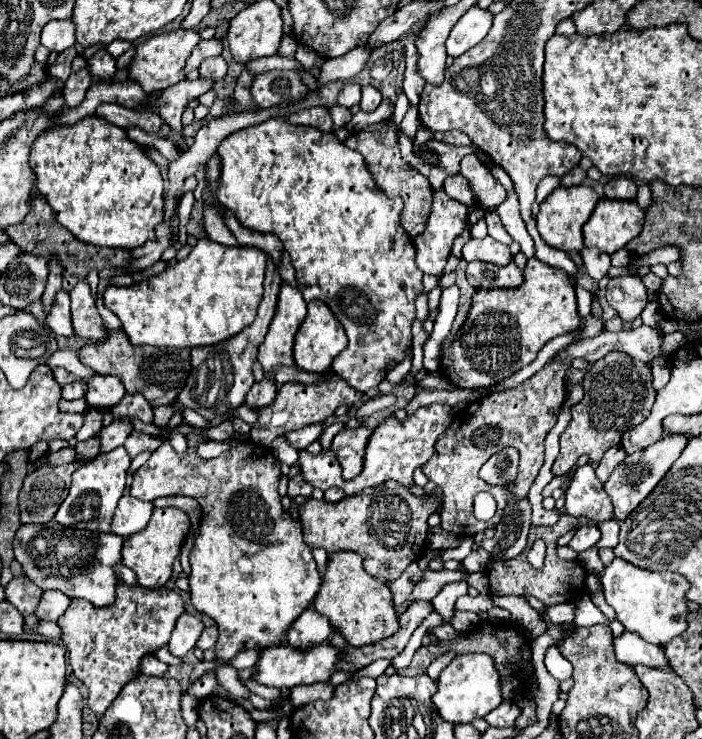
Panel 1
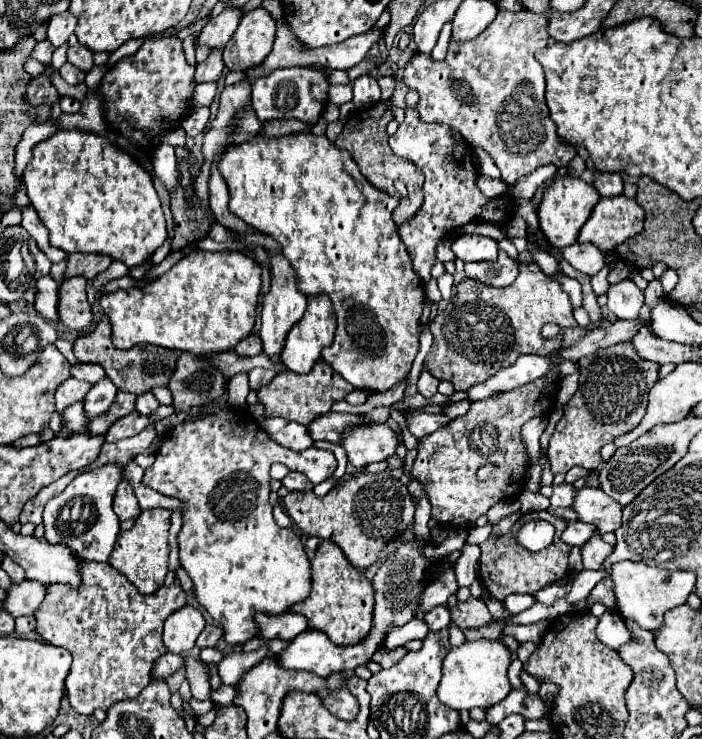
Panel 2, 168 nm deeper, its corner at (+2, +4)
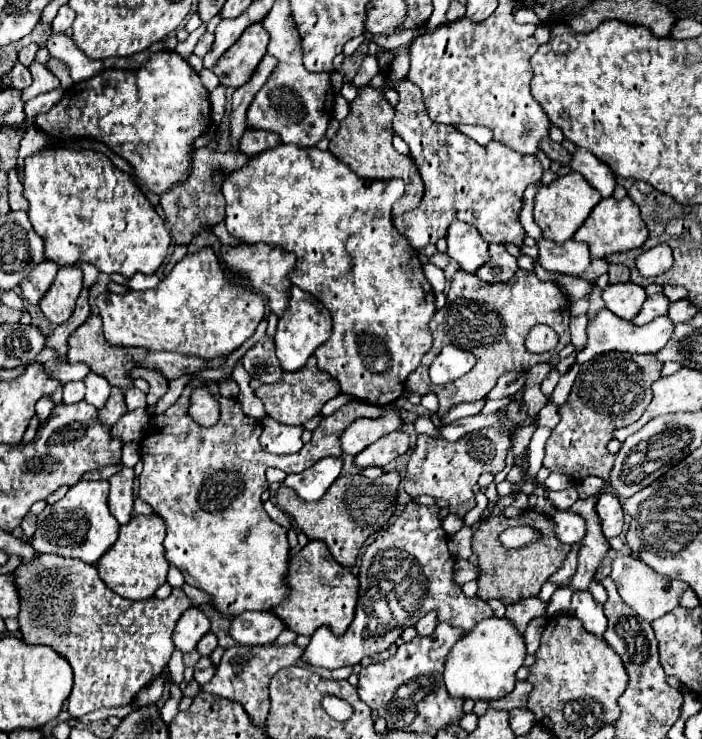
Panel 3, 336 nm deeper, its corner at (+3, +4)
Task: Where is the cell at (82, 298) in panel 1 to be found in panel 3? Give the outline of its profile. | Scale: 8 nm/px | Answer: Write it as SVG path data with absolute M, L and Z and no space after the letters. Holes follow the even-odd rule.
M76 266L60 268L48 294L40 300L44 316L54 324L64 324L74 312L76 298L82 290L82 270Z

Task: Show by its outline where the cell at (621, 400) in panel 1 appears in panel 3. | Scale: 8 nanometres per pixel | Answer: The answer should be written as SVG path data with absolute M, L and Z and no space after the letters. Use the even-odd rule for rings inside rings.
M608 352L580 366L580 374L572 386L568 402L560 408L560 424L546 442L544 466L562 472L572 480L586 476L608 478L614 456L606 452L606 444L614 438L614 430L636 422L652 400L652 382L660 378L662 362L654 354Z

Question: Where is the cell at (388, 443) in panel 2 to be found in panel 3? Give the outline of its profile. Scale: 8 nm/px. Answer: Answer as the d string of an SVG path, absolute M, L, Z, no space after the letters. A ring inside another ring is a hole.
M400 430L386 434L384 438L380 438L376 444L364 448L360 454L354 456L354 464L358 468L368 468L368 466L386 466L388 462L392 462L396 456L404 454L410 448L408 444L408 436Z

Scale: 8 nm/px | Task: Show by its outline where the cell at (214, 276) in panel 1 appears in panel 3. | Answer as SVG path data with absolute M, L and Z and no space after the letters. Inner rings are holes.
M204 248L196 254L186 254L172 268L172 272L164 280L160 280L160 284L152 290L128 292L128 294L106 292L96 296L96 306L104 322L104 338L112 346L142 346L148 348L150 352L170 350L180 354L194 354L206 360L232 354L254 334L256 326L264 318L264 296L244 286L240 280L236 280L220 264L212 248Z

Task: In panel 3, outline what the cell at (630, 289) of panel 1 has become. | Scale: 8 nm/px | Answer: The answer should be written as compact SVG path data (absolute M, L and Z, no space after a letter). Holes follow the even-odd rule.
M624 282L624 284L610 284L602 292L602 298L610 312L620 316L622 320L632 320L640 312L646 300L646 292L642 286L634 282Z

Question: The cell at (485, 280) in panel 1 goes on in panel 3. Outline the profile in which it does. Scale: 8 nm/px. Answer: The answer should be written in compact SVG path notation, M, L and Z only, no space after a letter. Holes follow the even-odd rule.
M490 244L490 260L476 270L476 276L484 282L508 282L518 270L516 258L508 254L504 244Z

